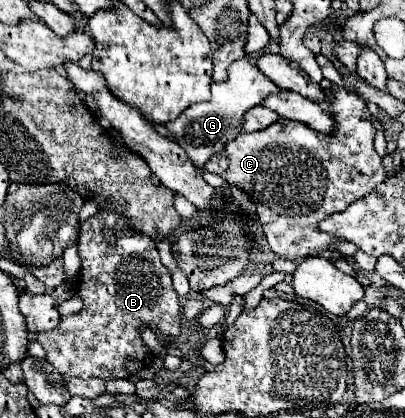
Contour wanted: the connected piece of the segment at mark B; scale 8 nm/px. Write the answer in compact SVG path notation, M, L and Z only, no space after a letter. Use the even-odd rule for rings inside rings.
M100 210L82 222L78 252L82 270L76 294L84 300L84 308L78 314L62 316L58 328L38 332L38 342L46 350L46 360L64 378L100 378L106 382L128 378L124 368L128 356L136 358L140 366L148 366L152 360L152 350L140 338L140 326L150 326L164 344L168 344L168 338L176 338L180 332L182 306L172 286L172 276L160 262L154 240L132 232L118 212ZM110 226L120 230L116 236L116 246L110 246L104 238L104 228Z

